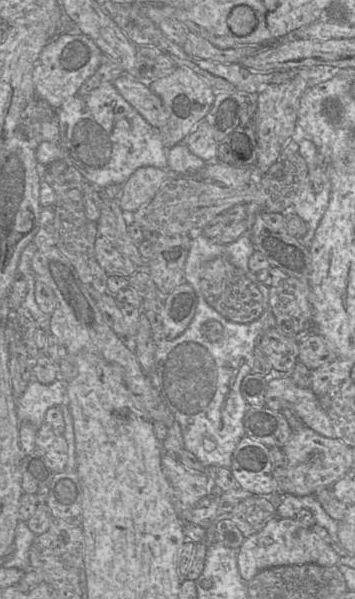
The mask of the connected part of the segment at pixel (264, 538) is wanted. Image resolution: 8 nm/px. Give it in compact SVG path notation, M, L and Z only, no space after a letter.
M278 515L272 518L261 531L245 538L237 550L238 570L246 583L260 571L271 567L303 564L334 566L339 560L339 555L315 534L311 527L306 527L295 519Z

